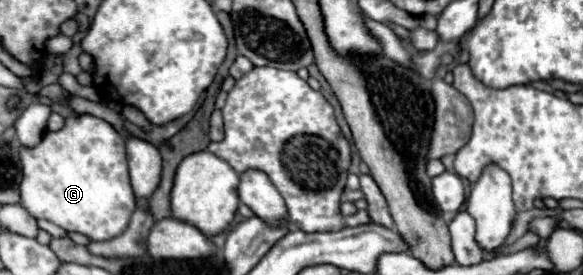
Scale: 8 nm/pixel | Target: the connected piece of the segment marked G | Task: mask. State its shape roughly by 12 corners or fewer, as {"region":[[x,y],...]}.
{"region":[[92,115],[20,147],[20,203],[90,241],[136,209],[126,141]]}

